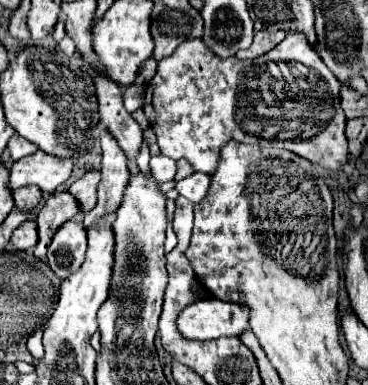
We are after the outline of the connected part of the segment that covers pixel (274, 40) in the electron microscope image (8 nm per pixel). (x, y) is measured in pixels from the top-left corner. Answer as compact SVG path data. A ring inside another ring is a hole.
M258 30L258 32L254 32L252 46L246 48L246 50L240 50L240 54L236 54L236 56L242 58L242 60L246 60L246 58L258 58L258 56L270 52L274 46L278 46L284 40L284 36L286 36L284 30L274 32L274 34L268 34L264 30Z

